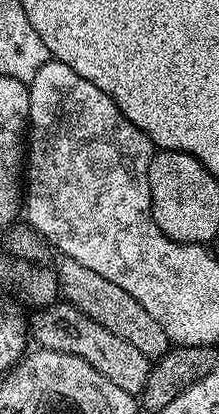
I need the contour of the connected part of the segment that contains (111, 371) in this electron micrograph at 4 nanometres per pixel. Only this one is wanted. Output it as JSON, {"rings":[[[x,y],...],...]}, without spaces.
{"rings":[[[51,302],[38,310],[34,316],[32,340],[33,343],[35,340],[38,348],[84,358],[92,367],[100,370],[100,374],[104,374],[108,382],[116,382],[116,386],[120,386],[120,390],[124,390],[130,396],[137,397],[141,394],[144,390],[144,382],[148,382],[152,361],[144,354],[140,354],[140,350],[136,350],[132,342],[124,342],[124,338],[112,334],[112,330],[104,330],[100,322],[92,322],[88,314],[79,312],[73,304]]]}

